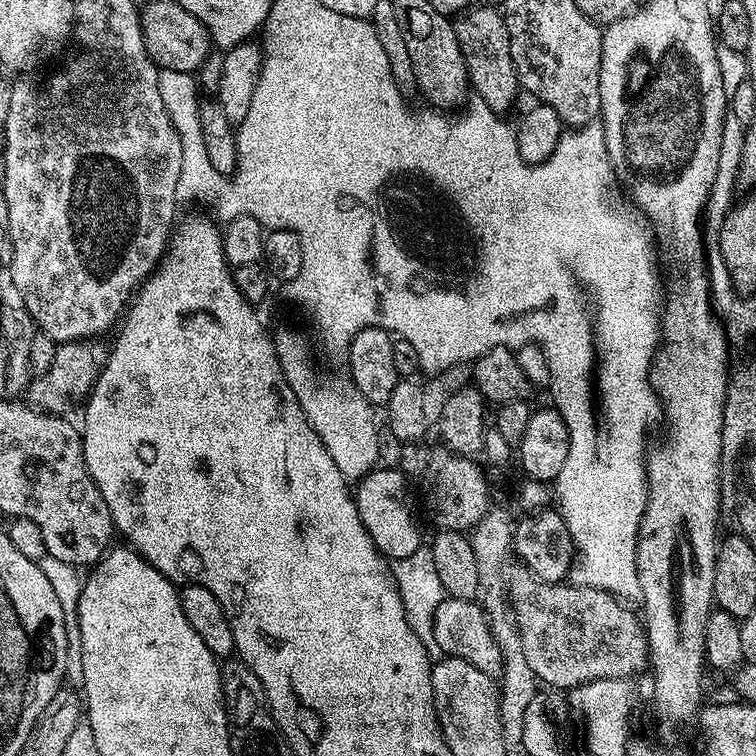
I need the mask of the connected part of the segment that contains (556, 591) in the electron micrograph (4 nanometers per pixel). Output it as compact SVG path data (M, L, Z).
M520 564L516 568L508 578L509 600L518 622L526 662L539 683L568 692L595 680L632 678L635 672L649 667L650 647L644 621L637 613L635 616L619 596L613 596L602 588L586 588L568 582L544 583L525 566Z

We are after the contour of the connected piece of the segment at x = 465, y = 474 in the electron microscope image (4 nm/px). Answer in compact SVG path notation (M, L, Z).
M440 446L437 447L437 452L433 451L428 458L428 465L426 466L426 470L424 471L424 475L422 477L422 483L424 483L424 508L428 511L428 516L433 520L437 525L435 526L439 531L448 531L448 532L466 532L476 527L476 523L484 517L485 514L490 510L490 503L488 504L488 480L484 477L485 469L481 467L479 468L476 465L477 461L470 456L457 456L455 452L449 452L447 448Z

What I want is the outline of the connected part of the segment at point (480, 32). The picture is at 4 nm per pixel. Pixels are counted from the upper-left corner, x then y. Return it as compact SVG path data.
M487 6L469 8L467 12L459 13L455 17L454 27L475 95L486 102L490 110L508 114L516 95L521 95L522 89L514 70L514 58L510 58L510 34L506 30L503 15L497 9L495 12Z

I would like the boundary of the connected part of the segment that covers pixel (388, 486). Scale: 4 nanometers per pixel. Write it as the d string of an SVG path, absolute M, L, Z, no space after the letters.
M377 467L372 469L357 483L354 495L359 517L367 532L381 553L390 560L409 557L423 545L422 534L414 500L410 492L411 481L400 469L395 467Z

